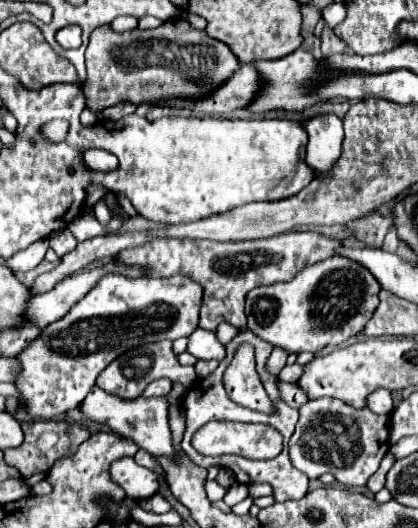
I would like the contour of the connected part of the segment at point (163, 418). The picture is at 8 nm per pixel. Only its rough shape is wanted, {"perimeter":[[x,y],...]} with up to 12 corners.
{"perimeter":[[90,389],[84,417],[110,425],[154,457],[180,461],[168,427],[168,405],[186,389],[162,399],[124,401]]}

